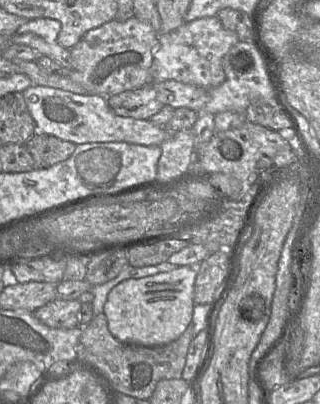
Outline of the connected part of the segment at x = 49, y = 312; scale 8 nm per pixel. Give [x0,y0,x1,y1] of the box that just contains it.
[34,298,81,329]

